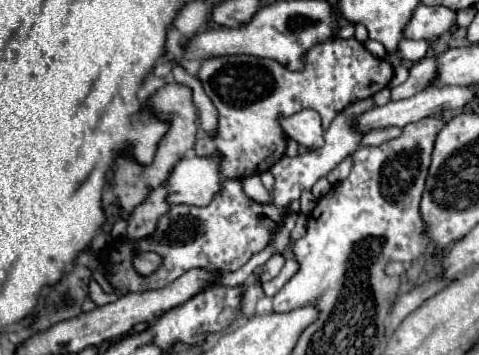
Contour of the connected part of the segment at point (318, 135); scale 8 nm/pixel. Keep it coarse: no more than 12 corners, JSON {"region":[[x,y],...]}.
{"region":[[316,111],[282,119],[290,139],[306,149],[324,145],[322,119]]}

